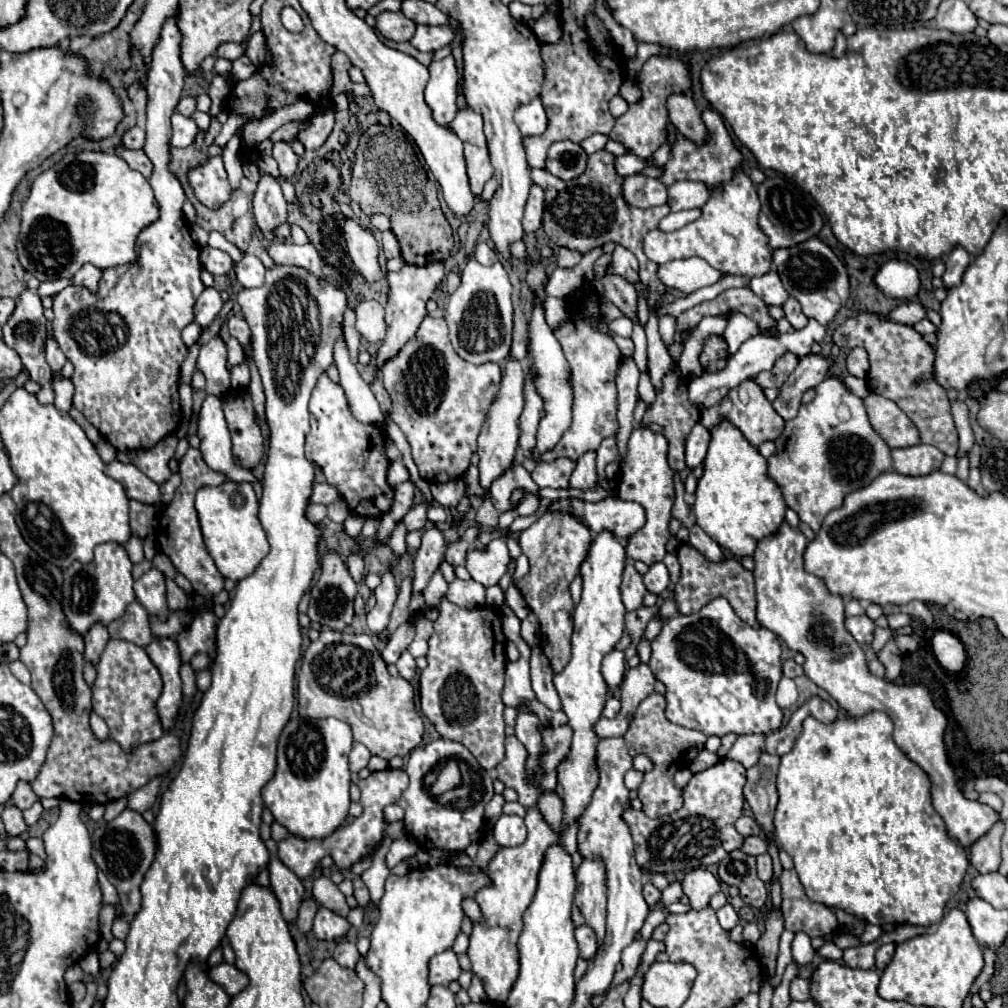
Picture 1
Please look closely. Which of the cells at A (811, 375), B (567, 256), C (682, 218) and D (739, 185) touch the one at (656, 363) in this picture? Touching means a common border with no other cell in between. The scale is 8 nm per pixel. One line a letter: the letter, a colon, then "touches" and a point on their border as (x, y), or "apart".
A: apart
B: touches (572, 250)
C: touches (662, 218)
D: touches (643, 248)

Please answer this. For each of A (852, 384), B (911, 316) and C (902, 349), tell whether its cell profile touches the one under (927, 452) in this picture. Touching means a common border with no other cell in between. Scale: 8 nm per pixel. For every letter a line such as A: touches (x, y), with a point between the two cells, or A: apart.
A: apart
B: apart
C: touches (934, 446)

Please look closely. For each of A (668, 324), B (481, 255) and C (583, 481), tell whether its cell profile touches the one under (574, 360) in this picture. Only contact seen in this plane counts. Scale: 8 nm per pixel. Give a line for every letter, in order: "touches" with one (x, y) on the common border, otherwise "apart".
A: apart
B: apart
C: touches (585, 452)

